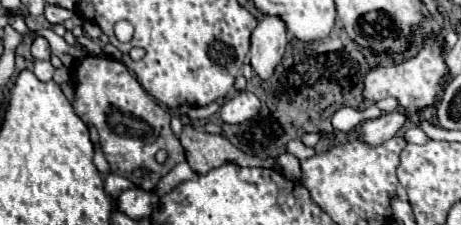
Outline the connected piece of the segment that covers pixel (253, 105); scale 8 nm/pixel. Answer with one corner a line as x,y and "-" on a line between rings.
239,91
221,105
221,119
225,123
243,123
259,113
261,102
251,91

